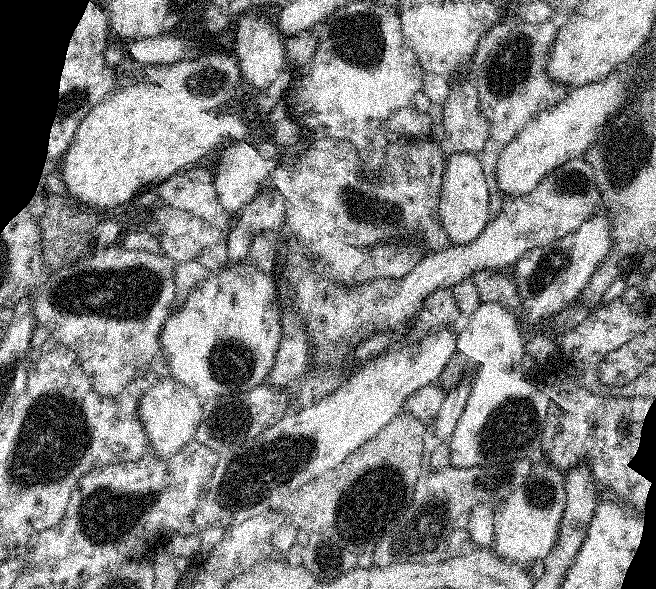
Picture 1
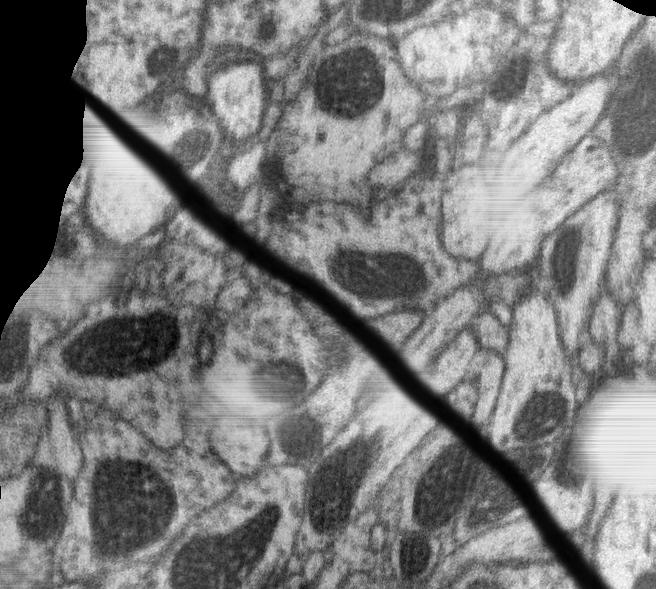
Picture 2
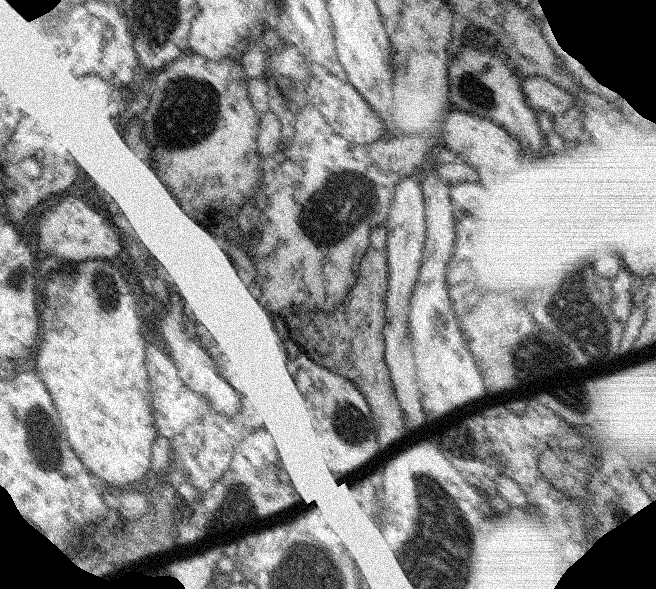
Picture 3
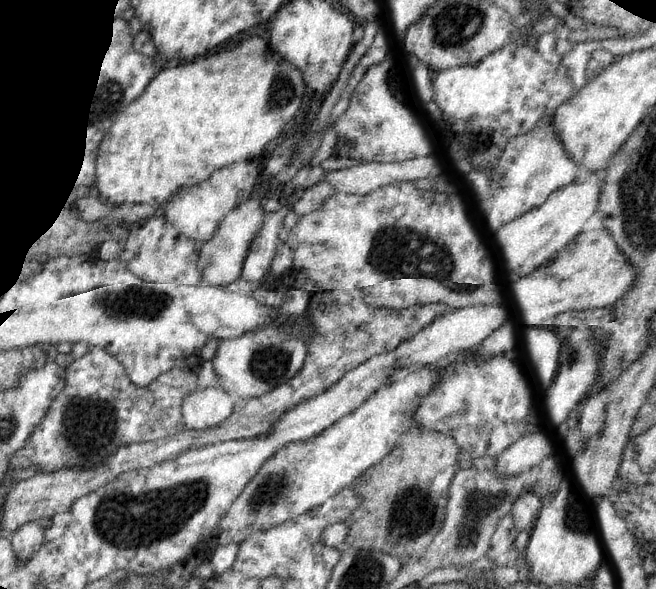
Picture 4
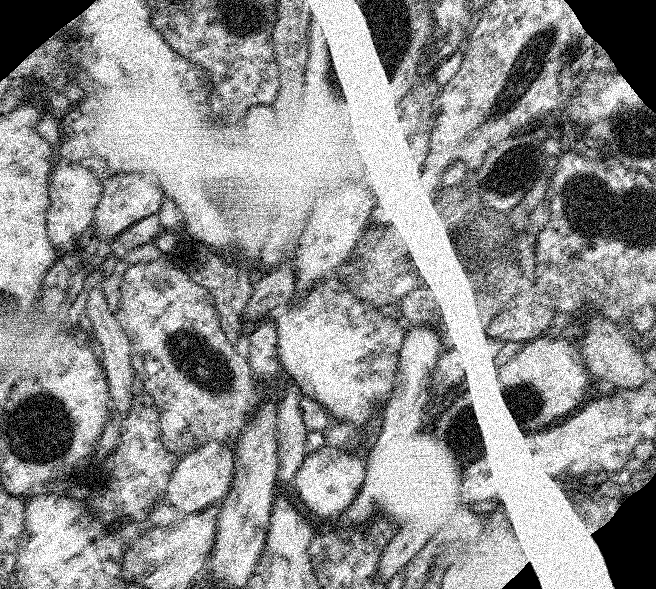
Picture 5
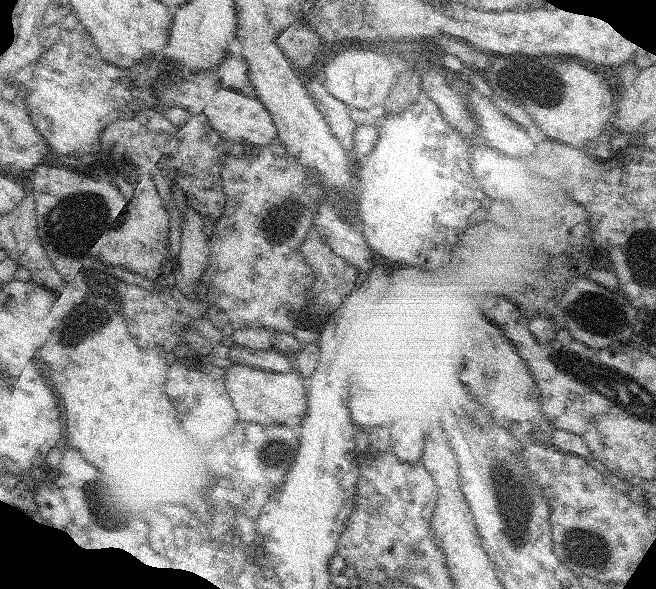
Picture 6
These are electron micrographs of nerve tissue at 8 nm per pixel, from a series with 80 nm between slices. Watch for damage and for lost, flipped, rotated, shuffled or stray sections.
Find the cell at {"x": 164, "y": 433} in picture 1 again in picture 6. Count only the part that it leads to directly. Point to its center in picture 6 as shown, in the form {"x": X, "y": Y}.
{"x": 406, "y": 437}

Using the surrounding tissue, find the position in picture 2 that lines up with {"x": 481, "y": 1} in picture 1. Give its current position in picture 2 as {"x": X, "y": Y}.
{"x": 479, "y": 13}

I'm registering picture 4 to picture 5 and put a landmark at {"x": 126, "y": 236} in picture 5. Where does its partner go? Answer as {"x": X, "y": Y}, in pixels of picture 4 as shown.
{"x": 256, "y": 239}

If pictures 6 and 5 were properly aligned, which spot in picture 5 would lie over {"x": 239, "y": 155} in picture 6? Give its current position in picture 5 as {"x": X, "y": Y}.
{"x": 183, "y": 435}

